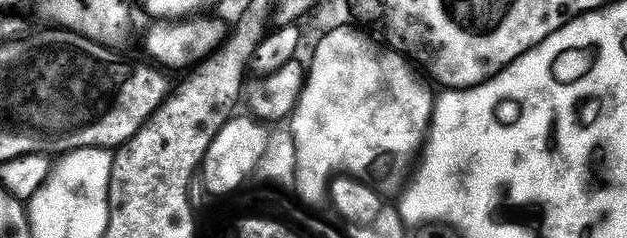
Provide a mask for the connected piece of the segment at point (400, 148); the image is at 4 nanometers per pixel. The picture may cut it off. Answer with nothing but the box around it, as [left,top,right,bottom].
[289,26,436,187]

